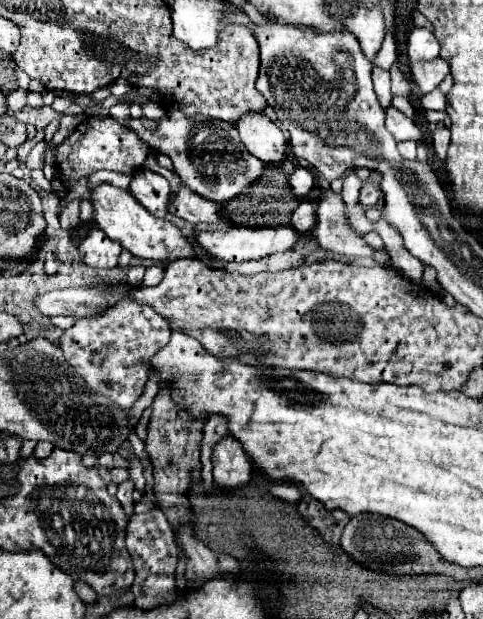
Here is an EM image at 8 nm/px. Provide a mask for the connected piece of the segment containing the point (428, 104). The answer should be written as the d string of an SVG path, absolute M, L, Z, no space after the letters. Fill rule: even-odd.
M437 88L435 92L429 92L429 94L425 94L425 96L421 98L421 106L423 106L425 110L445 110L445 108L447 108L447 98L445 98L445 94Z

